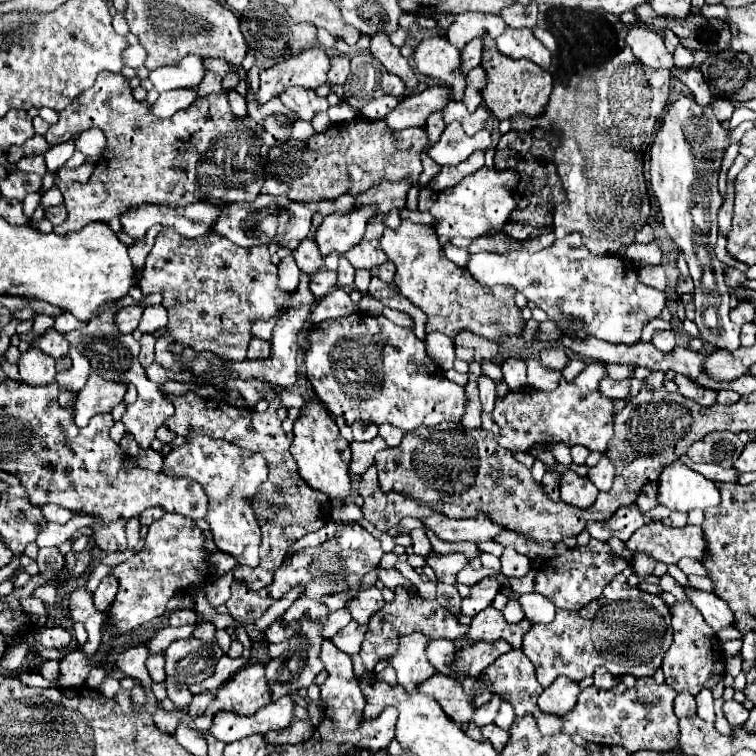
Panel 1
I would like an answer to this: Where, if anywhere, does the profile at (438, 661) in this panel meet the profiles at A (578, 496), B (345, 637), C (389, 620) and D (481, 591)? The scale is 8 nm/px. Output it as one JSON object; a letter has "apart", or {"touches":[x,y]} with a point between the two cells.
{"A":"apart","B":"apart","C":{"touches":[442,638]},"D":"apart"}

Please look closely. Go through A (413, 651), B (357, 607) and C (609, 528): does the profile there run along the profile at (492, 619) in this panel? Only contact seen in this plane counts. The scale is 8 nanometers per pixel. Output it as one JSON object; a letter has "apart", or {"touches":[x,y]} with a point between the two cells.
{"A":"apart","B":"apart","C":"apart"}

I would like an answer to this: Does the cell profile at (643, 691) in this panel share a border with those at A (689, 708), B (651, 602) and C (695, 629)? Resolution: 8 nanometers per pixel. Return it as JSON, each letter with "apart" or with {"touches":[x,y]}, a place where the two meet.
{"A":{"touches":[673,707]},"B":{"touches":[644,676]},"C":{"touches":[670,687]}}

